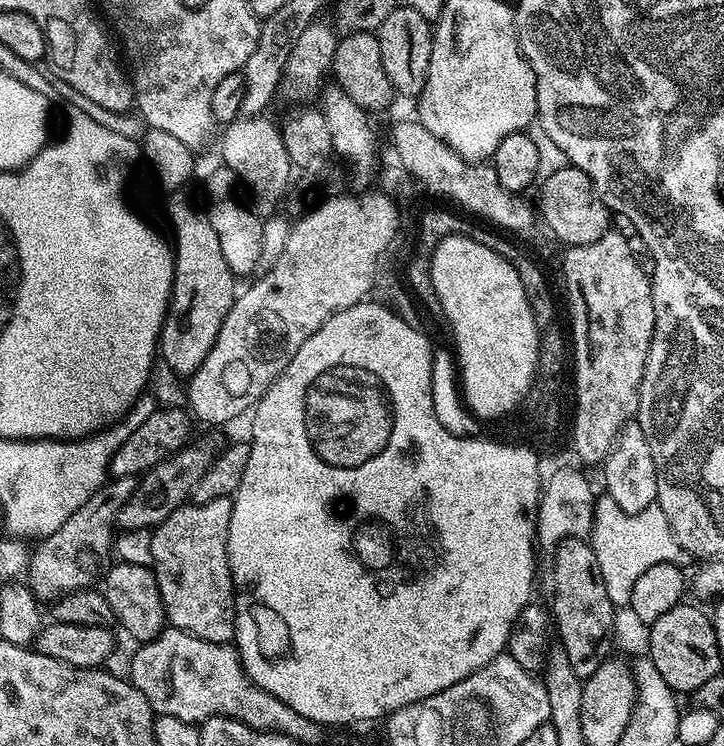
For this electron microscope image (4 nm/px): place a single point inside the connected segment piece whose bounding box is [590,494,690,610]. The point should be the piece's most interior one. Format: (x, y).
(626, 546)

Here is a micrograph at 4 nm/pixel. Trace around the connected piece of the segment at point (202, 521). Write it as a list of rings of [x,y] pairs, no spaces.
[[[230,496],[205,504],[189,502],[151,529],[151,567],[156,573],[167,623],[215,644],[227,644],[236,635],[236,597],[228,565],[231,513]]]

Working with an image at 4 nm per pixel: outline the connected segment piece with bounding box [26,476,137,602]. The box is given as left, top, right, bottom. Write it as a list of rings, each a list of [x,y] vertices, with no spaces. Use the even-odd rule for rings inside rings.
[[[135,476],[109,479],[89,500],[82,502],[82,506],[78,506],[78,510],[74,510],[74,514],[70,514],[70,518],[66,518],[66,522],[54,530],[54,534],[43,537],[37,543],[40,545],[31,553],[26,569],[26,583],[37,598],[50,602],[65,592],[89,587],[92,579],[101,575],[105,567],[104,559],[108,552],[110,556],[114,548],[116,515],[122,506],[126,506],[130,494],[134,494],[136,481]]]

